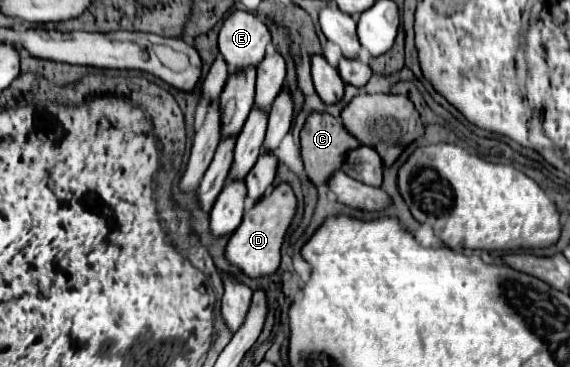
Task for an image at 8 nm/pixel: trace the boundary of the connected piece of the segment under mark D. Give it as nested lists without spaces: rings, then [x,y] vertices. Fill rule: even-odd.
[[[283,183],[273,189],[273,193],[269,195],[269,199],[265,199],[265,203],[257,203],[257,207],[251,207],[245,213],[241,227],[237,229],[237,233],[231,235],[227,243],[225,259],[233,267],[243,271],[247,277],[257,279],[257,277],[273,275],[279,269],[283,237],[287,233],[287,227],[293,215],[295,215],[295,195],[293,195],[293,189]]]

